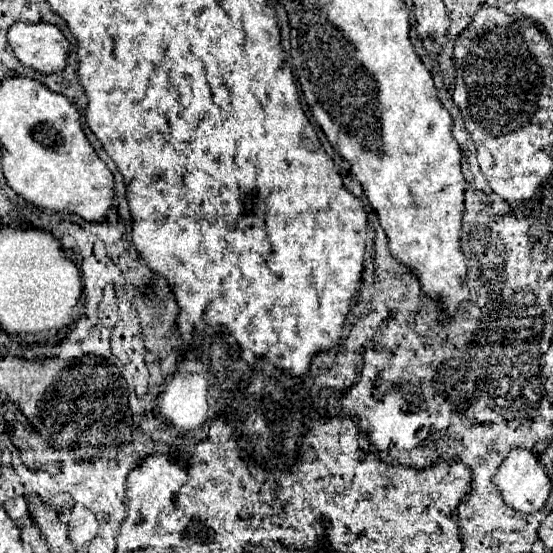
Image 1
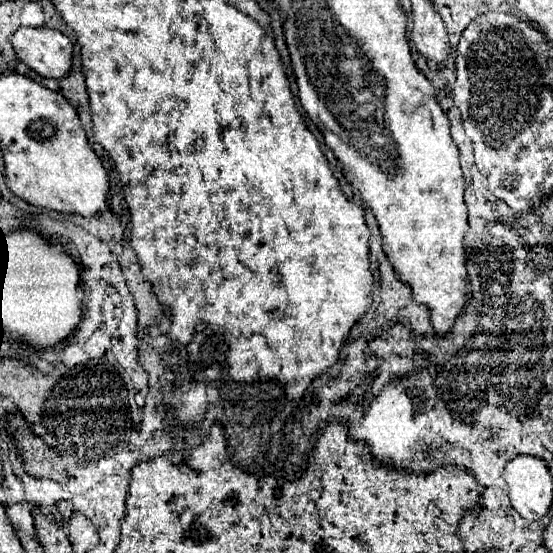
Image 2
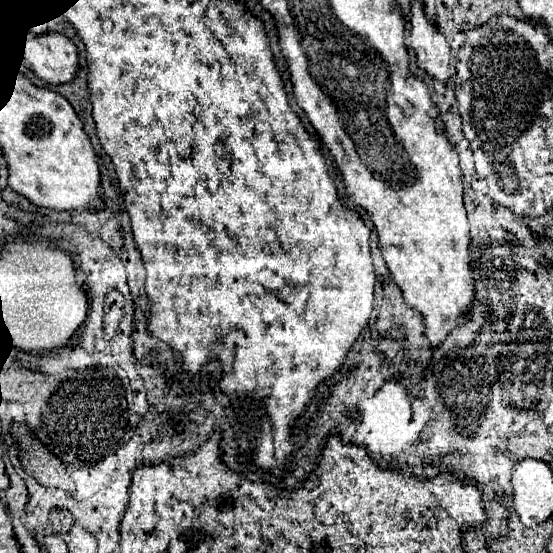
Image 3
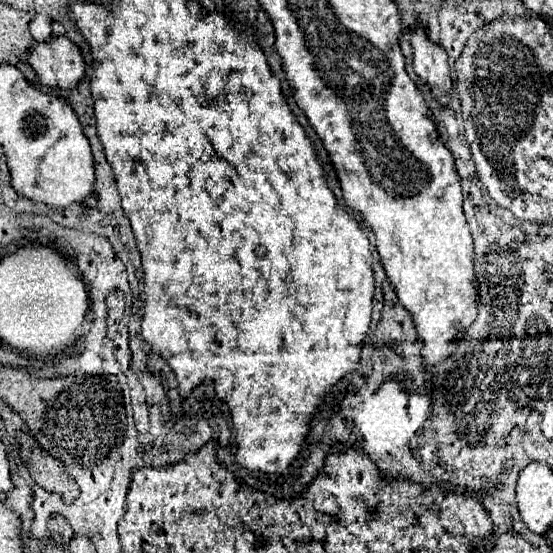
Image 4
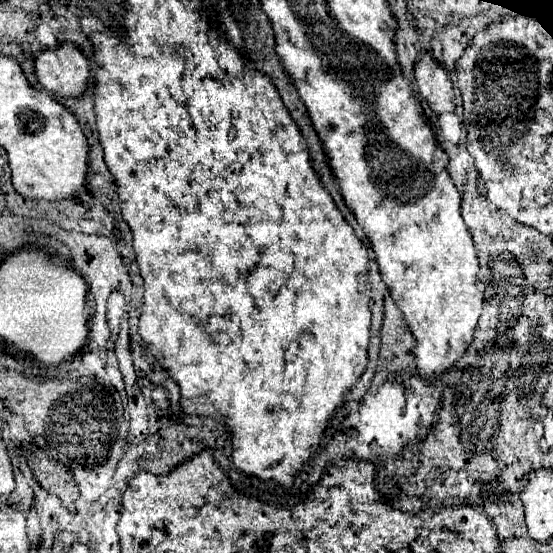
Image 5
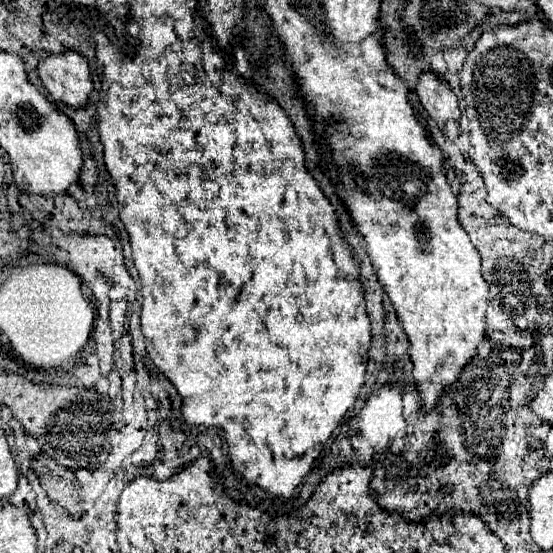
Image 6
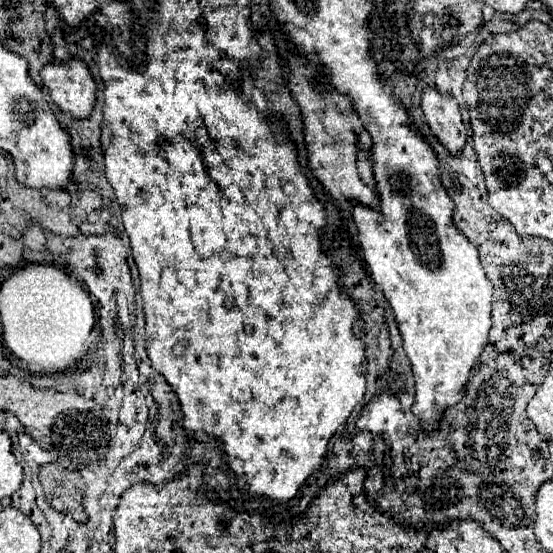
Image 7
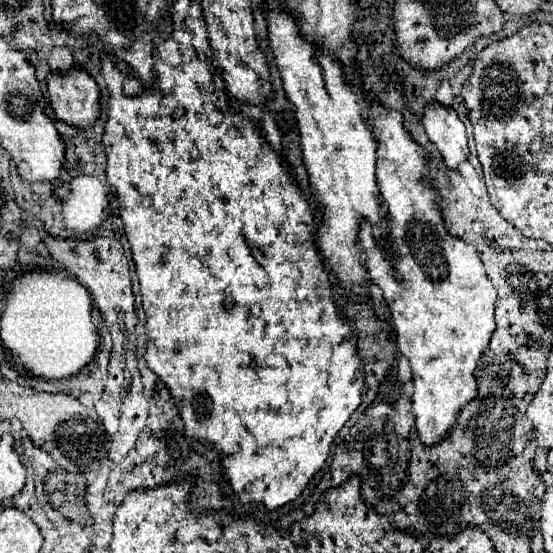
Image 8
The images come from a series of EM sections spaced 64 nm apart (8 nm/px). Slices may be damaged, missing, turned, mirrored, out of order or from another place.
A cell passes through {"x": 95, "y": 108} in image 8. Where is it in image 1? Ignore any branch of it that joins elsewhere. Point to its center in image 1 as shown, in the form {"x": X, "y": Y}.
{"x": 40, "y": 46}

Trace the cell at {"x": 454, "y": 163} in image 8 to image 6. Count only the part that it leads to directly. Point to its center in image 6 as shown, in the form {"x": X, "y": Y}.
{"x": 439, "y": 99}

